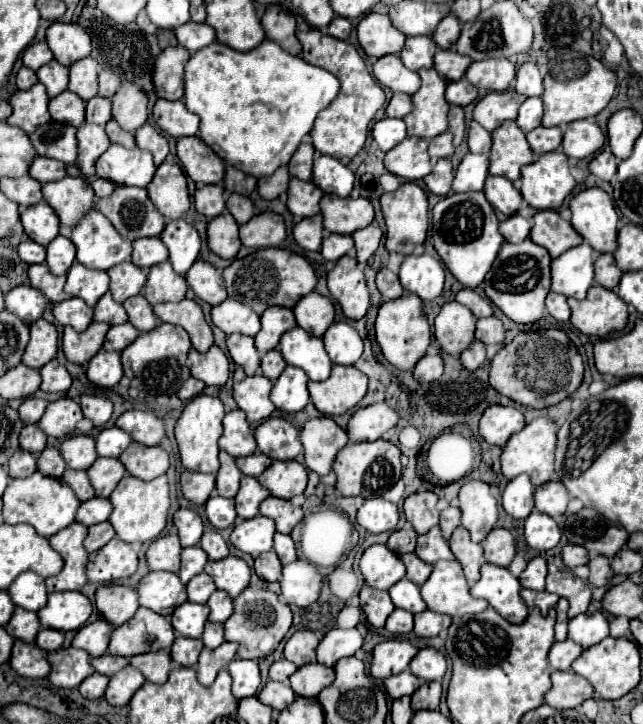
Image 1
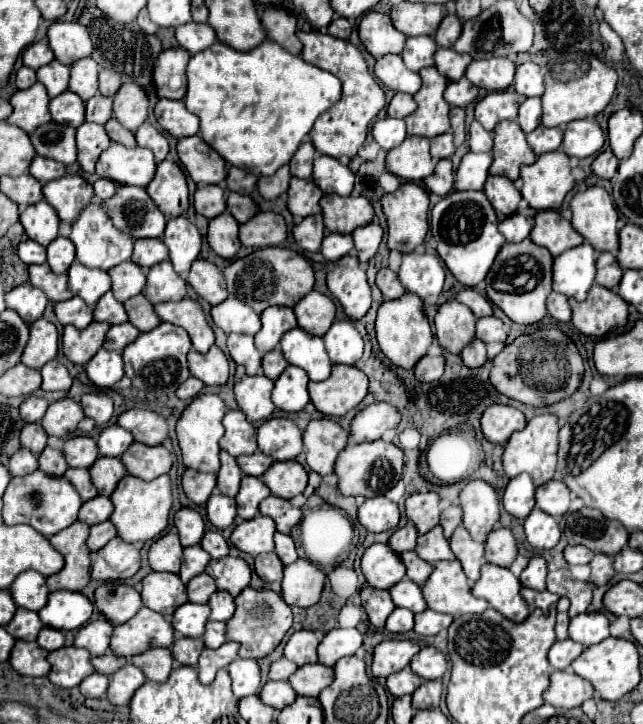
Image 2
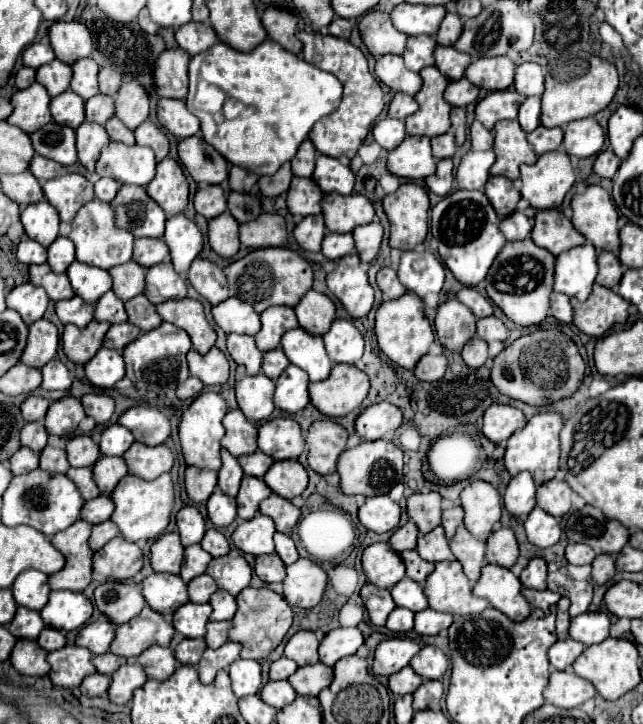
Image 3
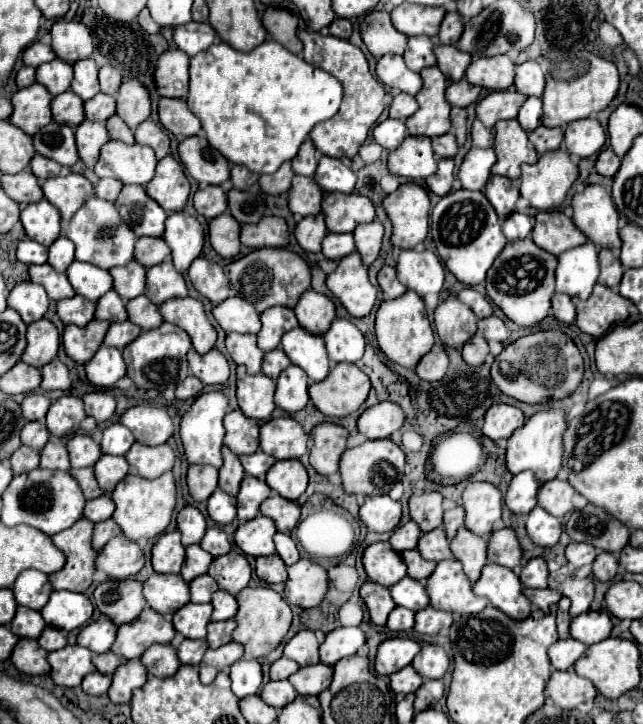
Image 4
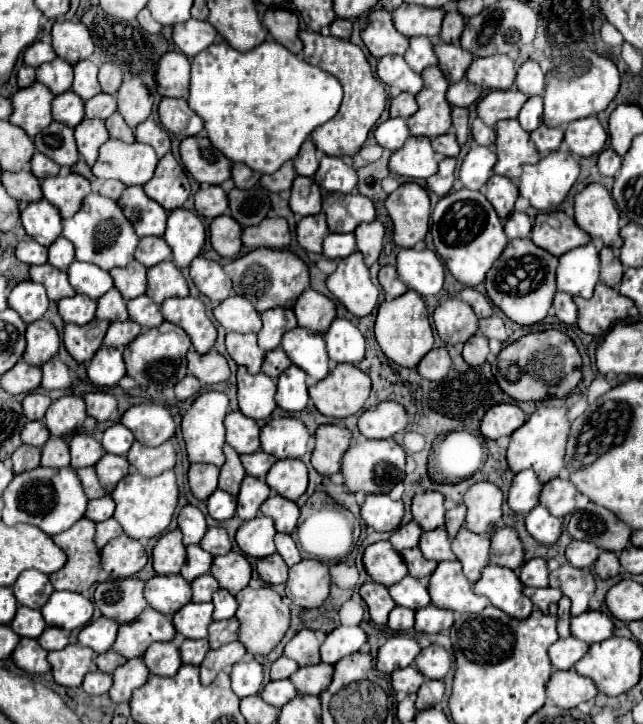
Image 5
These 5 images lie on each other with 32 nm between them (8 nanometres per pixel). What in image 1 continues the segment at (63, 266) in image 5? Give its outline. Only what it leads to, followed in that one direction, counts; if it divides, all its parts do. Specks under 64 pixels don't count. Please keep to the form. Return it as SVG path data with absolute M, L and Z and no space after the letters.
M66 236L54 238L46 250L48 250L46 264L54 276L64 276L70 270L70 266L76 262L74 242Z

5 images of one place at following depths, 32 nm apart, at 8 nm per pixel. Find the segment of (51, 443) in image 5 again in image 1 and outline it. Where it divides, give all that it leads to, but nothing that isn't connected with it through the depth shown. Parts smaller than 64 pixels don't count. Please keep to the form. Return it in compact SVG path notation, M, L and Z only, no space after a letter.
M46 448L38 456L36 464L38 464L38 472L48 474L50 478L60 478L64 474L64 470L66 470L66 464L64 464L64 460L62 460L62 456L60 456L60 452L56 448Z

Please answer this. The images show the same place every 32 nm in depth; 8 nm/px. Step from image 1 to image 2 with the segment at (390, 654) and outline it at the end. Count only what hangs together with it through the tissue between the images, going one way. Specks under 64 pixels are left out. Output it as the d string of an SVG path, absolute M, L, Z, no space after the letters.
M384 640L374 648L372 658L372 676L376 678L388 678L394 672L404 670L412 656L418 652L418 644L410 640Z

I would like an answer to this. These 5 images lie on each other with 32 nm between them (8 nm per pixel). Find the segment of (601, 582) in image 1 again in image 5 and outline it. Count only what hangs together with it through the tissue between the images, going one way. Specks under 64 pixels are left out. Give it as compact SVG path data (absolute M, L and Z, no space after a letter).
M602 550L598 560L594 562L594 572L602 578L602 580L608 580L608 578L614 578L618 572L620 572L620 562L618 562L618 556L614 552L606 552Z

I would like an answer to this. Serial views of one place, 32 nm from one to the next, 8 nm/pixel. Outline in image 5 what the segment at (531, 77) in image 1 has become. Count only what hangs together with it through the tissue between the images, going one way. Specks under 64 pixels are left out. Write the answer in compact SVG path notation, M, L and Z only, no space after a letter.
M524 62L516 74L516 88L528 96L540 96L544 92L544 72L538 62Z

